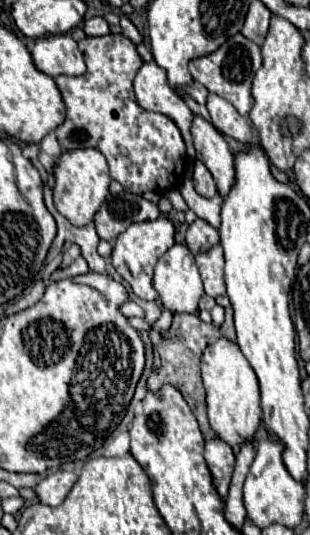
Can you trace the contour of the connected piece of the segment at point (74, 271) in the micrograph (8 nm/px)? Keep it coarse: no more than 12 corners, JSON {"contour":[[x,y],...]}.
{"contour":[[79,256],[67,270],[51,274],[53,280],[87,274],[87,262]]}

